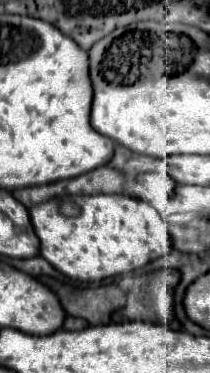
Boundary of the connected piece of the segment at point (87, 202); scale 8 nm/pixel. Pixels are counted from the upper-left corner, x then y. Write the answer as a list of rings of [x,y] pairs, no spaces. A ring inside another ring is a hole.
[[[120,193],[120,195],[78,195],[78,197],[72,197],[72,203],[76,205],[74,215],[62,211],[64,201],[70,201],[70,199],[66,197],[66,199],[52,199],[52,201],[40,203],[30,209],[30,217],[32,217],[34,231],[40,239],[40,255],[52,267],[56,267],[60,273],[68,275],[70,279],[102,281],[106,277],[114,277],[114,275],[144,267],[146,263],[172,253],[172,237],[168,231],[168,223],[162,221],[158,211],[150,203],[146,203],[138,197],[132,197],[126,193]]]

